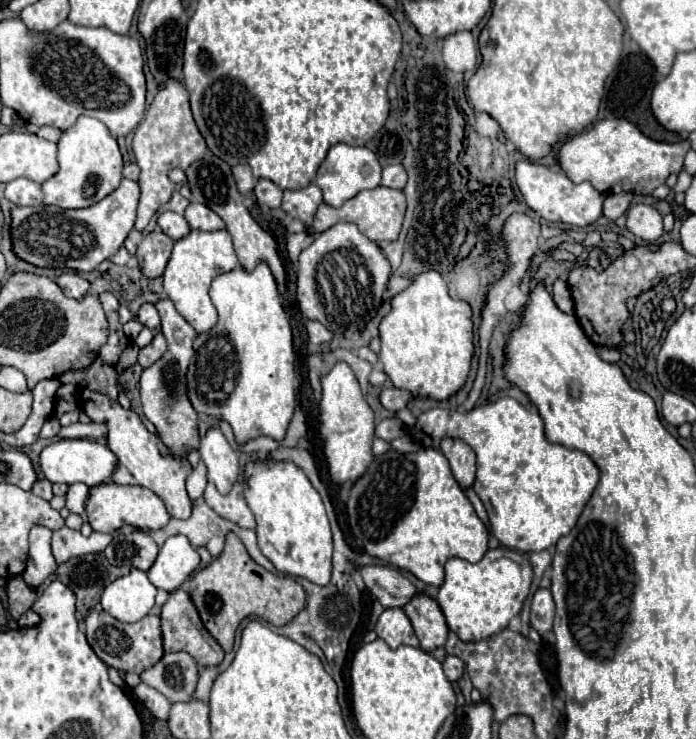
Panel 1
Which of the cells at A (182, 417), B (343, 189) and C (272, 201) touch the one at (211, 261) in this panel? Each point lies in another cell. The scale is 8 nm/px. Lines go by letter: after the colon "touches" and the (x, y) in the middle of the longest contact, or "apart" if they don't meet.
A: touches (181, 315)
B: apart
C: apart

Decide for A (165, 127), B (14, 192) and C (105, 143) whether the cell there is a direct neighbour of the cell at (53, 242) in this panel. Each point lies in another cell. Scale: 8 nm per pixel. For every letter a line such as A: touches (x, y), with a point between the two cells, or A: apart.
A: touches (138, 203)
B: touches (29, 205)
C: touches (86, 206)

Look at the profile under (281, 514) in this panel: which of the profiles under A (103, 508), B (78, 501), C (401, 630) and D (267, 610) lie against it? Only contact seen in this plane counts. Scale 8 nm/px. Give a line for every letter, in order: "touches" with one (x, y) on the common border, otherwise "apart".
A: apart
B: apart
C: apart
D: touches (287, 575)

